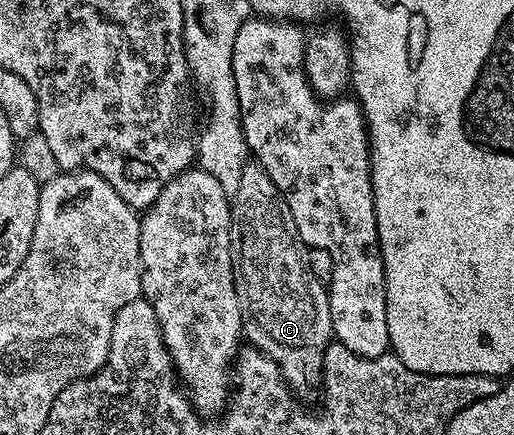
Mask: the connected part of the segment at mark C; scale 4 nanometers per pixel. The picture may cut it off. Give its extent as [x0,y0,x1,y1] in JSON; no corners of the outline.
[231,163,333,399]

